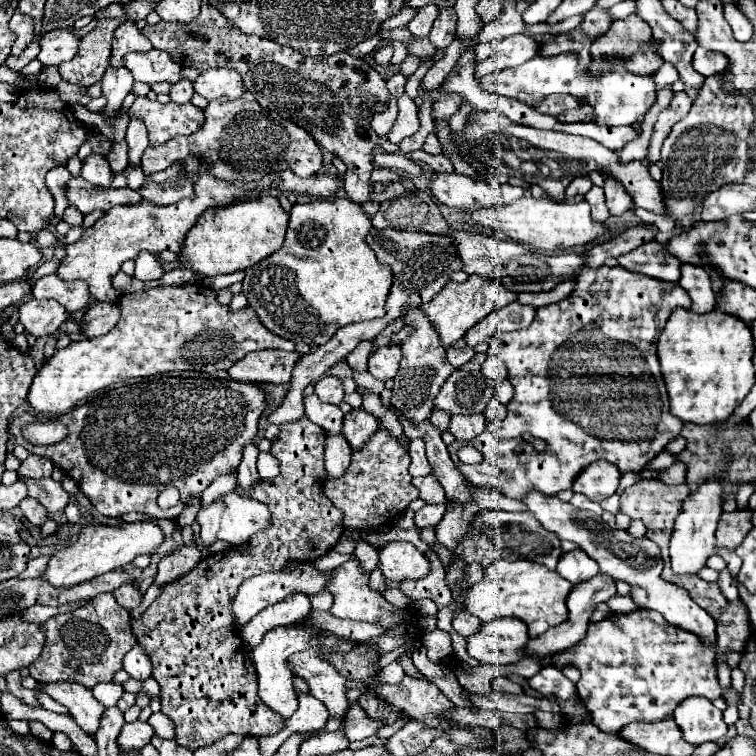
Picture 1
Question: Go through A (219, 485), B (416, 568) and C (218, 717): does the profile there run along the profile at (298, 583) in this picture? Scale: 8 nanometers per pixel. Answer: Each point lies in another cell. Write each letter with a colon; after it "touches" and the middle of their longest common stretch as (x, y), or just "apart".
A: apart
B: apart
C: touches (238, 590)

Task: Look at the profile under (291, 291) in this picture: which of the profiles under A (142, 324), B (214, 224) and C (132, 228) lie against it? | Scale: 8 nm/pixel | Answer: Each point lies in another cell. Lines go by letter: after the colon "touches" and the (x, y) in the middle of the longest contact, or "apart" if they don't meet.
A: touches (268, 328)
B: touches (277, 249)
C: touches (323, 198)

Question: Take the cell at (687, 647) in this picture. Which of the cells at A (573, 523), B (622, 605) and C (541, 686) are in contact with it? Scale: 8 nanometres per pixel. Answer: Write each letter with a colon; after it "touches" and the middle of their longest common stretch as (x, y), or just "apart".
A: touches (681, 628)
B: touches (624, 613)
C: touches (576, 690)

